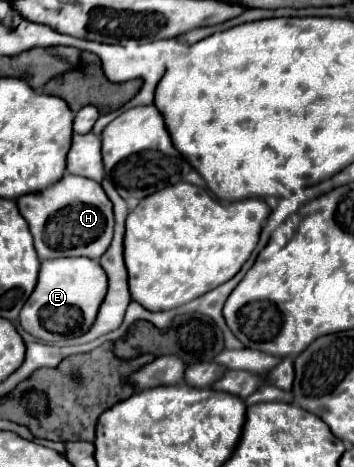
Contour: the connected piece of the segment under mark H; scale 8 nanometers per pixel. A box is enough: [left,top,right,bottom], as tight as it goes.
[16,173,114,261]

